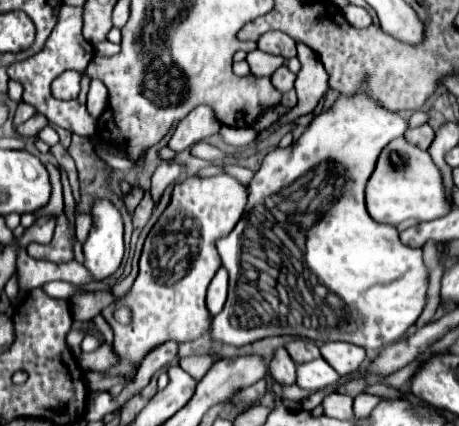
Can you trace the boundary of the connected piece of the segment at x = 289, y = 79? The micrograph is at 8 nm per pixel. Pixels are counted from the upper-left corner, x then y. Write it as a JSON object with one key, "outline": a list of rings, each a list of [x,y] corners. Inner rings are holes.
{"outline":[[[280,66],[272,76],[270,76],[272,84],[280,90],[280,92],[290,92],[294,88],[294,80],[296,76],[286,68],[286,66]]]}

